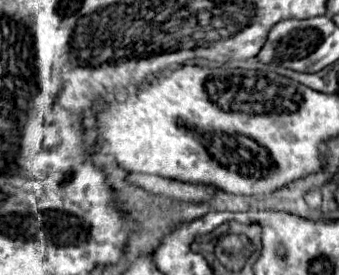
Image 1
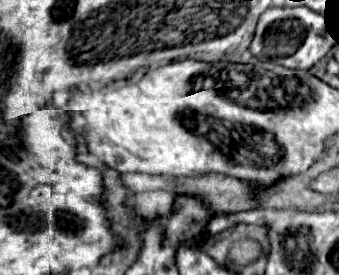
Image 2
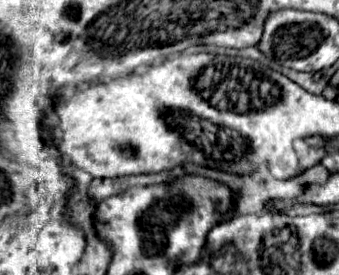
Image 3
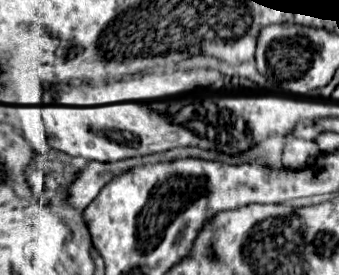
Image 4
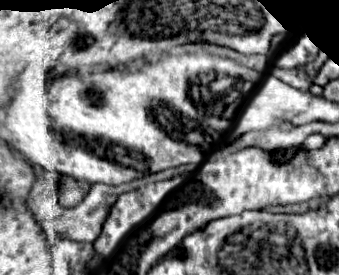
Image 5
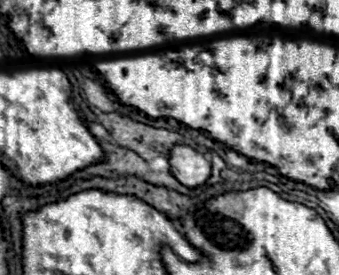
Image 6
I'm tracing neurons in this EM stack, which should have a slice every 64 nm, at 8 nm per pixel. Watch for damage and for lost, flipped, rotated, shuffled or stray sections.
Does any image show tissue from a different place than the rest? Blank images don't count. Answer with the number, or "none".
6

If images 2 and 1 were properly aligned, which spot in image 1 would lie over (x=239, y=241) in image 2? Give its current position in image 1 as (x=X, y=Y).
(x=228, y=244)

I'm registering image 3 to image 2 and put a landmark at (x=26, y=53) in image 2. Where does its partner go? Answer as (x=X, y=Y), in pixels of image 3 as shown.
(x=35, y=55)

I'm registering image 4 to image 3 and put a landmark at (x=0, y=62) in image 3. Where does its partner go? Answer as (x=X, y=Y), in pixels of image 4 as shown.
(x=5, y=68)

